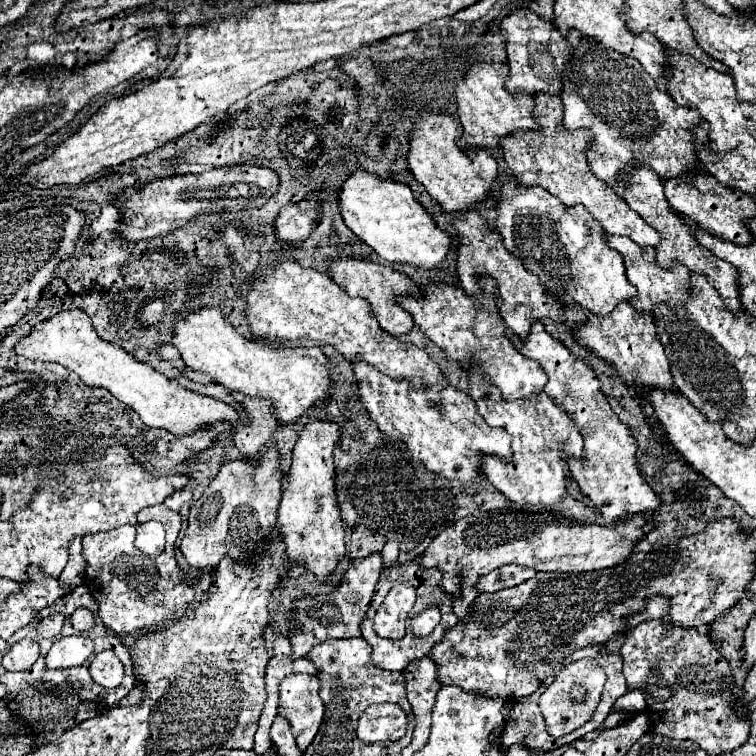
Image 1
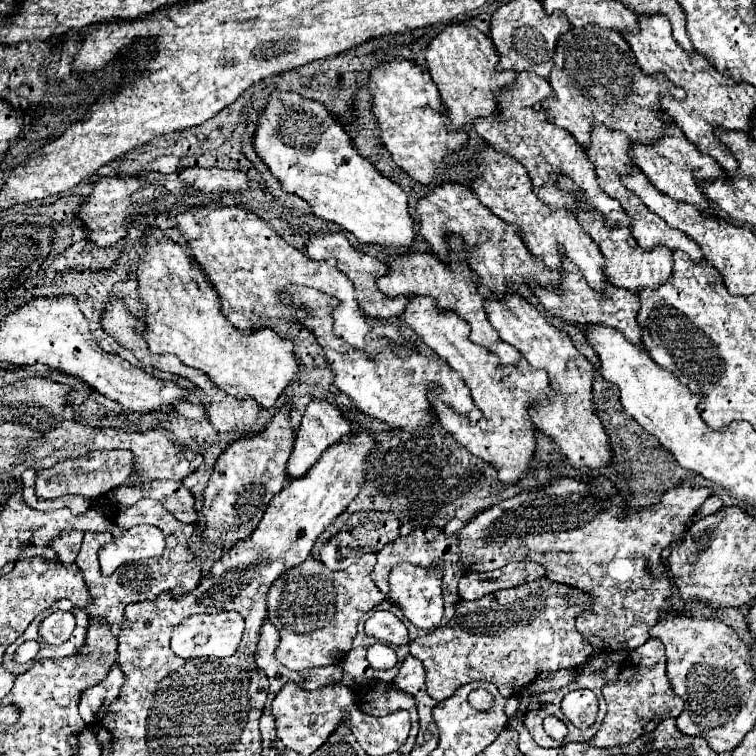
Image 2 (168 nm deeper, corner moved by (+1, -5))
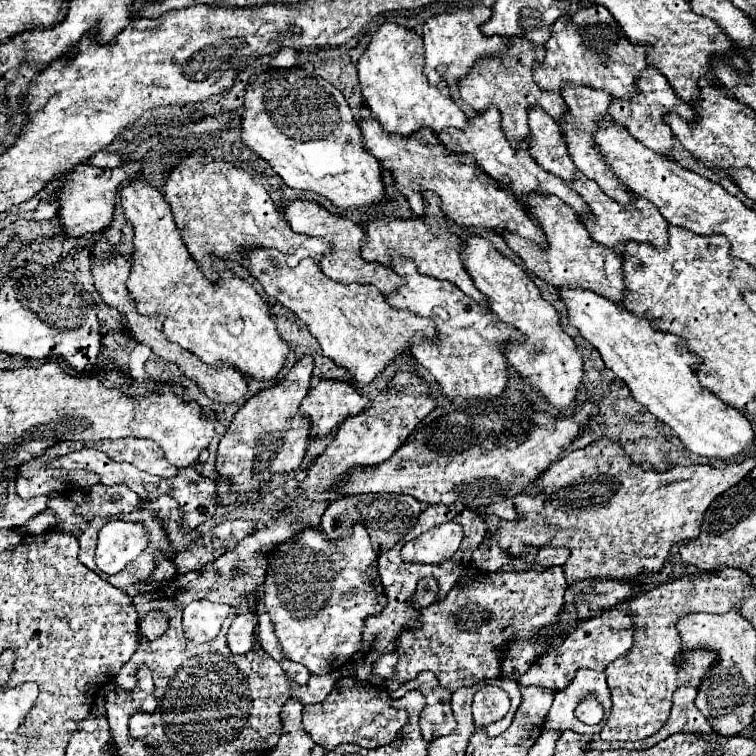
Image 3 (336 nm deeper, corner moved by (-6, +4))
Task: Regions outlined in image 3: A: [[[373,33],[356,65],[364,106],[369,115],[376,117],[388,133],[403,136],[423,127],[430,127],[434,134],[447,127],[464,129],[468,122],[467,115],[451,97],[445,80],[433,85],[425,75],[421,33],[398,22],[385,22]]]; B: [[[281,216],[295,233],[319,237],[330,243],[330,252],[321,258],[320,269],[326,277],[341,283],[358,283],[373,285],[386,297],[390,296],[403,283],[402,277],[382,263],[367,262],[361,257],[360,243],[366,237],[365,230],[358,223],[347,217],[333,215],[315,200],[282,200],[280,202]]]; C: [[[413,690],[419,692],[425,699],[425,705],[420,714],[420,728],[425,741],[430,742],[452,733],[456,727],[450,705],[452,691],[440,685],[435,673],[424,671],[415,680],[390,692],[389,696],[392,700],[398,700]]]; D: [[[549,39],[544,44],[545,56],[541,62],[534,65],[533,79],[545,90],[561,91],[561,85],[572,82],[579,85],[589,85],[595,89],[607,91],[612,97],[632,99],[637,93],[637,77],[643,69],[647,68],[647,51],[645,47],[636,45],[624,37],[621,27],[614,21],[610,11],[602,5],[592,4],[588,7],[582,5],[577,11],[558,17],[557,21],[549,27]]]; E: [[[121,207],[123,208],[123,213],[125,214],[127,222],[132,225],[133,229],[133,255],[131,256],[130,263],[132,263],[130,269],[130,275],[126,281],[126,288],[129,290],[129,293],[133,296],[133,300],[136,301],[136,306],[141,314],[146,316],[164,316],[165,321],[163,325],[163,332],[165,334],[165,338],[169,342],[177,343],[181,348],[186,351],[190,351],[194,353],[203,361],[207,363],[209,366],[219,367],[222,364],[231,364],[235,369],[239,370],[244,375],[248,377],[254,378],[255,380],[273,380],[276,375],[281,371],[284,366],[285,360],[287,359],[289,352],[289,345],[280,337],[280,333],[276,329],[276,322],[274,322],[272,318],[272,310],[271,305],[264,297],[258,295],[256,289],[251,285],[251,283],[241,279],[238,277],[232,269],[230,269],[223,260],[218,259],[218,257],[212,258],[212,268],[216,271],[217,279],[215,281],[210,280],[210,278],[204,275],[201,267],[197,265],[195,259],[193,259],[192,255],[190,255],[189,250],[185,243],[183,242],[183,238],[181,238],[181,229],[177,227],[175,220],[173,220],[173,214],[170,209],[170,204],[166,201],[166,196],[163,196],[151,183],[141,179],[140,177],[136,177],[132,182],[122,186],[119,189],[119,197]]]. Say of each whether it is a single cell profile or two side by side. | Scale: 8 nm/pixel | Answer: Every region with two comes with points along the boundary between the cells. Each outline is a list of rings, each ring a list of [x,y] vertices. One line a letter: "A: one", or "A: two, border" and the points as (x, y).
A: one
B: one
C: one
D: one
E: one

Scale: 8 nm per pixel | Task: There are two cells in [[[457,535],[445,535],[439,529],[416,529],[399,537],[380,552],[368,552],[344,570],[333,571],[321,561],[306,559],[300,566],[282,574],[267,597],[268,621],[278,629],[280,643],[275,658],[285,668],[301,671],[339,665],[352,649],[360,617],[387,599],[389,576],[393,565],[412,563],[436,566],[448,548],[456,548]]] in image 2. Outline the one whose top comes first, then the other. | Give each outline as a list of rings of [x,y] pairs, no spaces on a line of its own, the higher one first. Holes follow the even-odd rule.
[[[416,529],[404,537],[399,537],[390,545],[386,545],[377,552],[377,561],[372,570],[371,577],[374,585],[382,594],[390,592],[389,576],[393,565],[399,563],[412,563],[429,568],[436,566],[444,556],[448,548],[456,548],[457,535],[445,535],[439,529]]]
[[[368,552],[348,568],[333,571],[321,561],[309,558],[297,568],[289,570],[289,573],[282,574],[282,577],[274,582],[267,597],[267,617],[280,633],[280,643],[275,651],[275,658],[278,662],[288,670],[301,671],[339,665],[343,661],[346,654],[352,649],[360,617],[387,599],[387,595],[378,590],[371,577],[376,561],[377,553]]]

